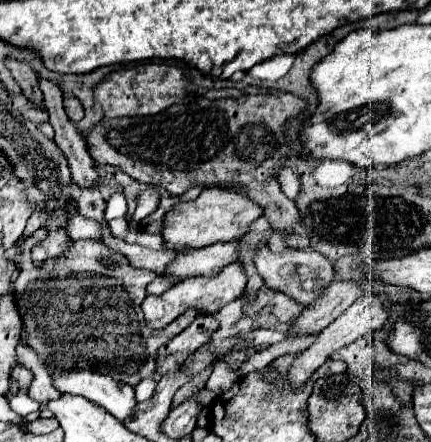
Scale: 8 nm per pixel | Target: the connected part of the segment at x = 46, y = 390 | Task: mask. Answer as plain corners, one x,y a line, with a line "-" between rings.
34,355
34,365
30,365
30,371
34,373
34,381
32,381
28,393
30,393
30,397
32,397
34,401
38,401
40,405
44,405
44,403
50,401
50,399
62,397
62,393
52,387
52,377
50,377
48,371
44,369
42,359
40,359
38,355

